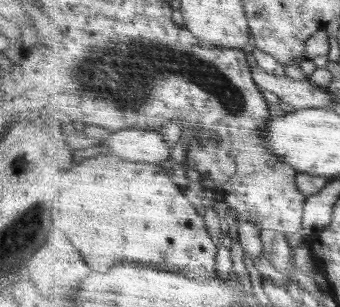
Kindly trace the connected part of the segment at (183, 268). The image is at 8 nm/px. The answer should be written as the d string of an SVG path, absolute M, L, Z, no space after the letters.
M98 152L82 153L80 158L86 162L64 174L66 190L62 200L62 230L84 252L90 264L98 264L102 272L108 272L112 266L122 264L124 260L136 260L154 264L156 268L168 268L170 272L186 273L198 281L210 281L219 276L216 262L221 245L214 242L206 228L204 216L186 196L185 188L176 184L162 164L136 162Z

